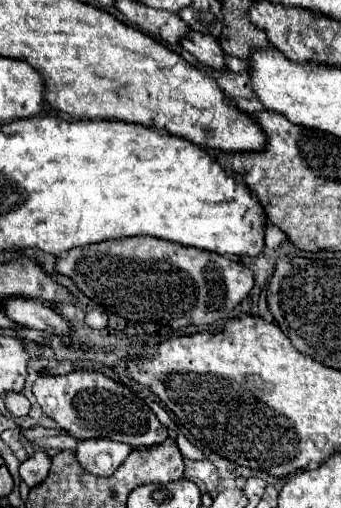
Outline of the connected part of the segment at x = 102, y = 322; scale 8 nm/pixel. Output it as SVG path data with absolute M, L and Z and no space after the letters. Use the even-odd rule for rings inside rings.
M95 308L86 315L86 324L94 329L103 329L108 325L108 316L101 308Z

